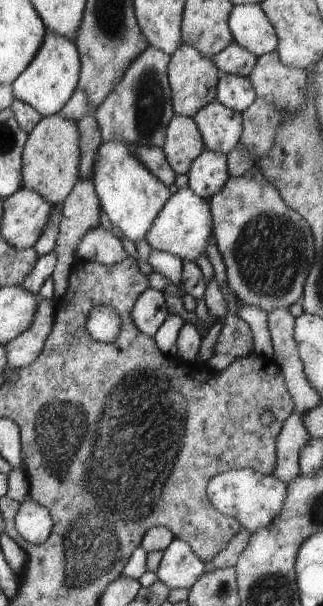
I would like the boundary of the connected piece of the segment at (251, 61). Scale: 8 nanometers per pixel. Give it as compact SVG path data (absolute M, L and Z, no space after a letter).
M235 40L218 52L211 60L219 72L248 77L257 62L257 57Z

